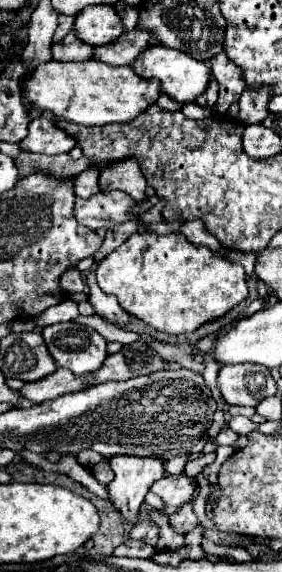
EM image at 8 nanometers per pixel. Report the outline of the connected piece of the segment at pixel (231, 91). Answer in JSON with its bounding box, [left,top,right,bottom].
[211,52,245,114]

